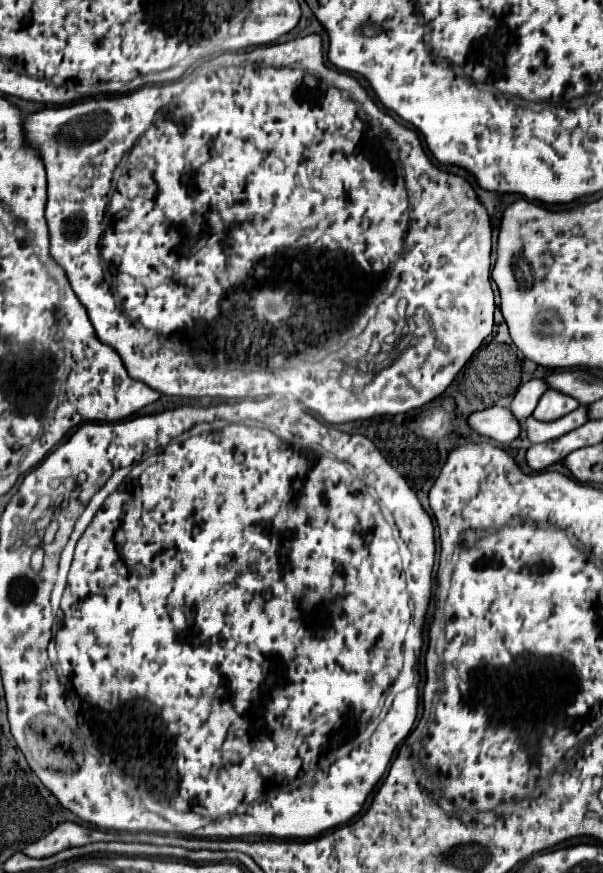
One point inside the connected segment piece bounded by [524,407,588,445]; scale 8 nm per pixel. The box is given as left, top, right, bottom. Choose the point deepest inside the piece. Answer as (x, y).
(538, 432)

